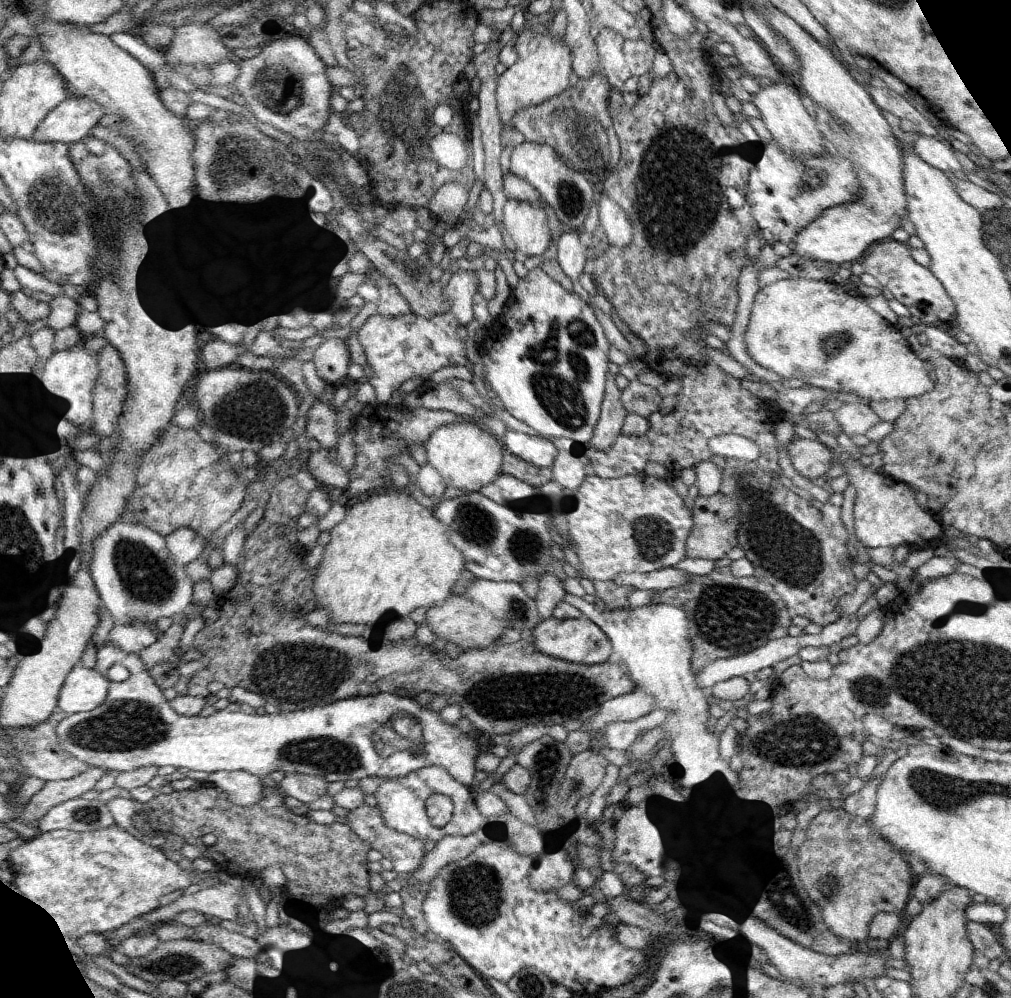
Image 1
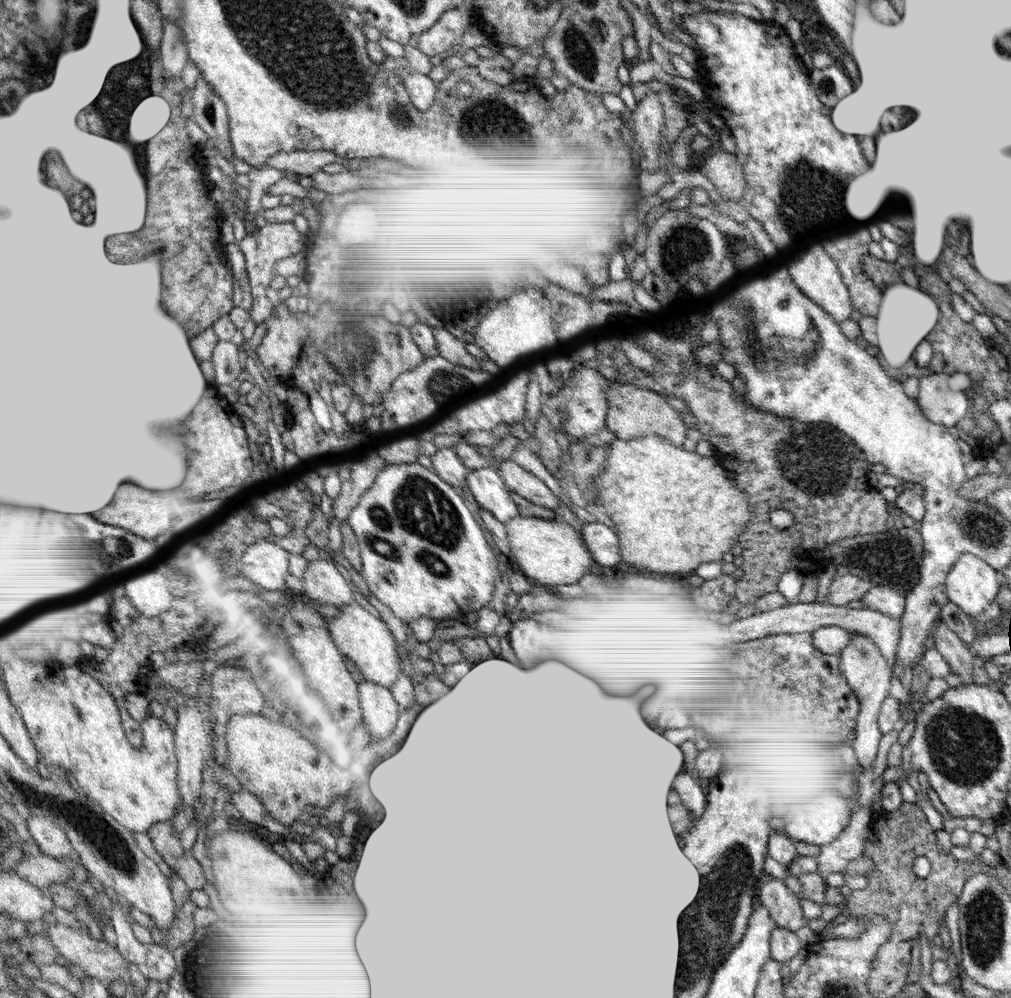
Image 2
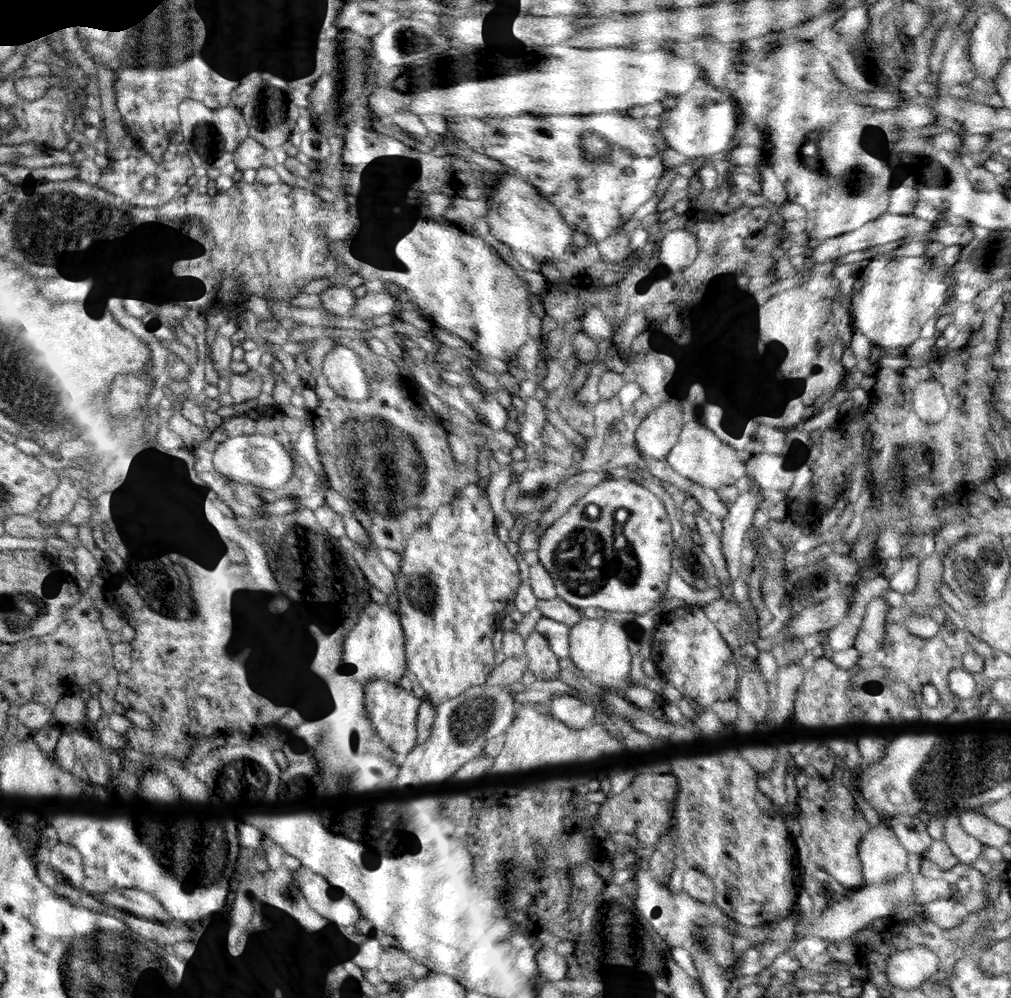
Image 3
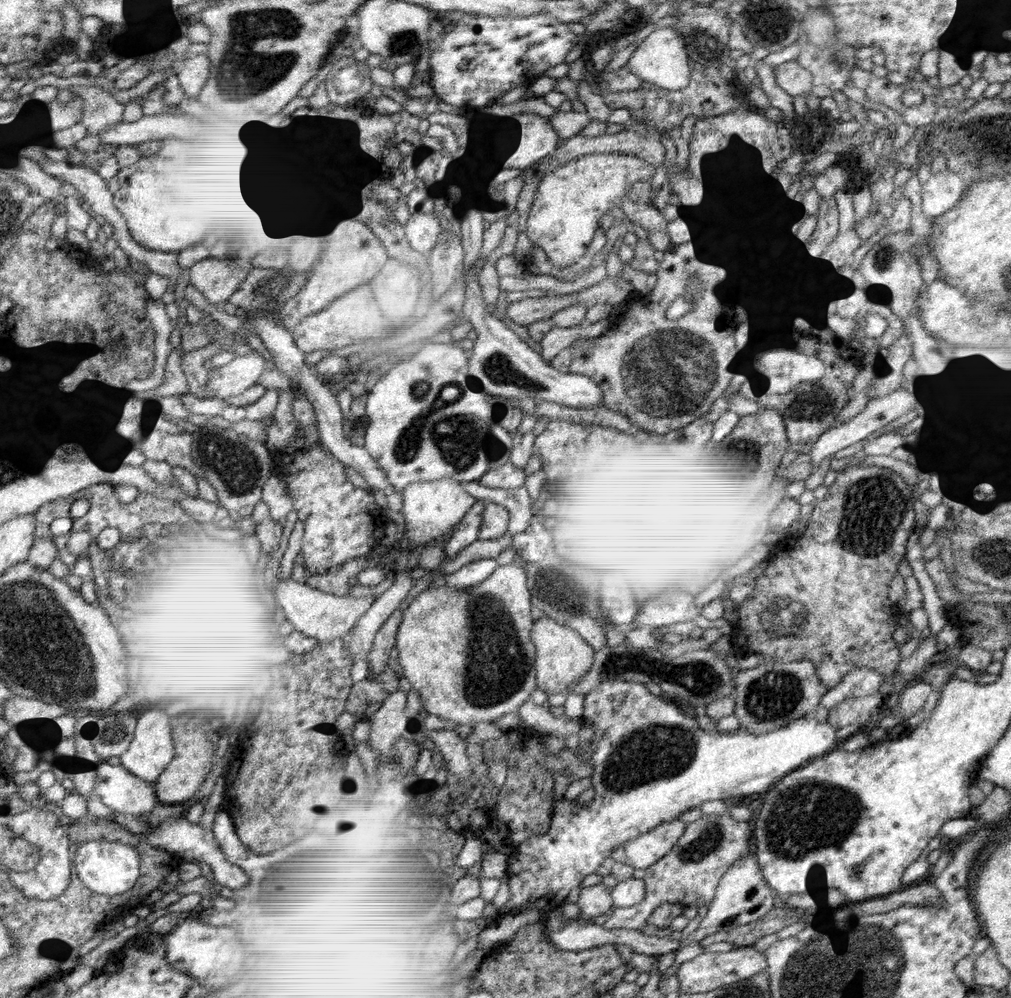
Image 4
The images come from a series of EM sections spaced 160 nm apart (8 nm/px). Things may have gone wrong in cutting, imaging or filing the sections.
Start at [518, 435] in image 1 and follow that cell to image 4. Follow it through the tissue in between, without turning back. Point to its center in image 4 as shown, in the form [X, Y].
[469, 531]

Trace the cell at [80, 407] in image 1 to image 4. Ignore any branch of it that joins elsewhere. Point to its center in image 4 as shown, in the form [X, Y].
[152, 750]

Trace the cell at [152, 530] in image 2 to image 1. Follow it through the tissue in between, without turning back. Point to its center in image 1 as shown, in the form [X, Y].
[853, 125]

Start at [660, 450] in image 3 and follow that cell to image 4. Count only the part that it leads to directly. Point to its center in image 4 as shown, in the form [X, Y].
[397, 288]

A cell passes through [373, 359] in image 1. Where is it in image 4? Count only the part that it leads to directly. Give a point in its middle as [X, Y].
[341, 522]

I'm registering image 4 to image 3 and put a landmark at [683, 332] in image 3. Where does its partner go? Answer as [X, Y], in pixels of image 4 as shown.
[382, 214]

